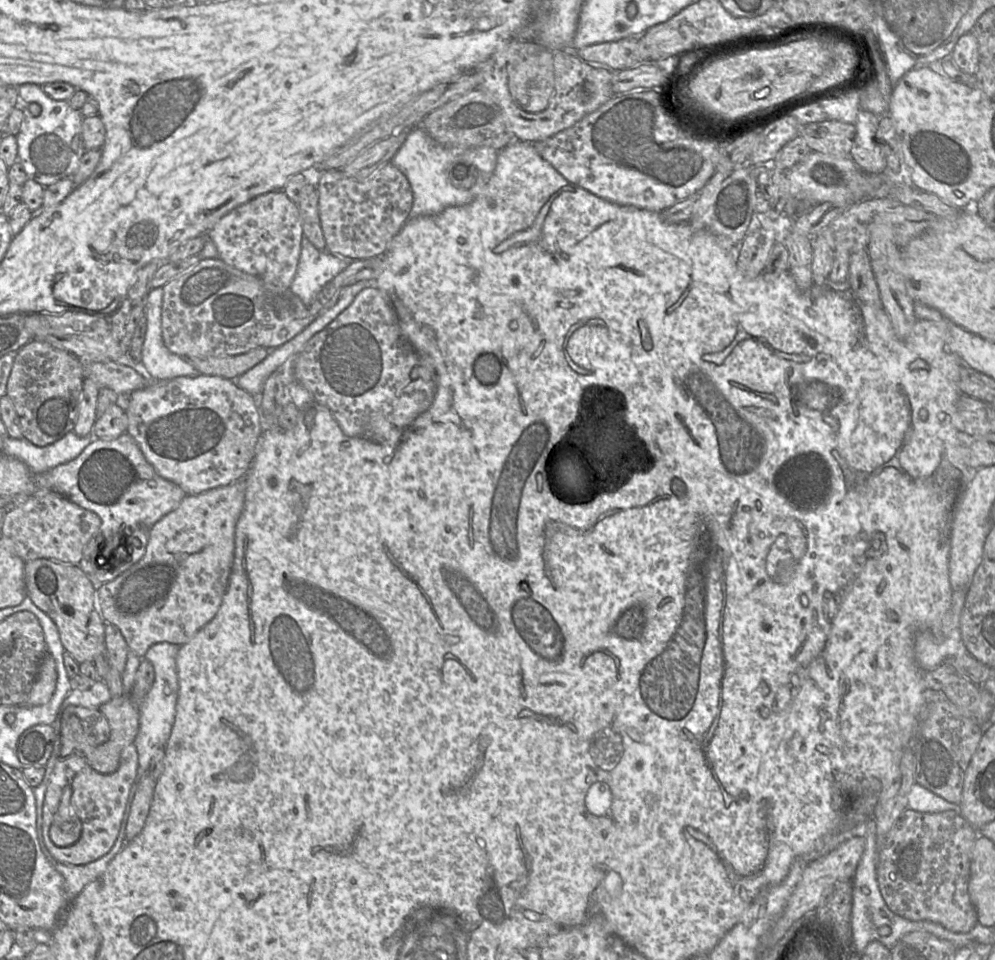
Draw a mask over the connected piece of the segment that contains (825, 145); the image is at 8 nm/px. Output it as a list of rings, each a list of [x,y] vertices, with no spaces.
[[[827,119],[807,124],[801,128],[799,135],[804,138],[811,151],[850,157],[856,128],[850,123]]]

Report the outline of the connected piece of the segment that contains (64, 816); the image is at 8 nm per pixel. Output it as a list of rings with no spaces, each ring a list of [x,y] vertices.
[[[66,786],[50,826],[50,837],[58,847],[71,846],[82,833],[81,821],[71,806],[71,795],[71,787]]]

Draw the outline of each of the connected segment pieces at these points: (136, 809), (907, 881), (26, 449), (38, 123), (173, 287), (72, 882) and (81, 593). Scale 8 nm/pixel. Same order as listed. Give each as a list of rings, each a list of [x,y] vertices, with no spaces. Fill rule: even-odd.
[[[145,773],[138,783],[126,826],[127,841],[134,839],[145,825],[154,797],[156,782],[149,773]]]
[[[906,809],[889,831],[884,847],[879,851],[877,882],[887,907],[895,914],[910,921],[930,921],[942,925],[951,932],[967,933],[978,923],[976,910],[968,893],[972,849],[979,833],[961,815],[953,810],[938,813],[917,812]]]
[[[71,431],[52,444],[38,447],[24,437],[8,437],[3,452],[24,462],[33,473],[40,474],[77,458],[93,440],[93,434],[80,437]]]
[[[23,84],[17,90],[19,96],[15,107],[24,114],[20,131],[16,135],[18,160],[22,163],[28,179],[48,187],[62,179],[72,178],[86,152],[82,136],[81,111],[74,110],[65,100],[50,98],[37,84]],[[25,101],[39,104],[42,108],[40,116],[33,117]]]
[[[384,254],[350,261],[349,265],[329,281],[311,304],[304,304],[288,287],[270,284],[259,277],[240,271],[221,259],[201,259],[187,272],[169,281],[164,290],[162,303],[162,337],[170,352],[182,358],[228,357],[248,353],[265,347],[277,348],[303,331],[319,315],[332,307],[341,290],[359,281],[376,281],[383,270]]]
[[[114,844],[101,858],[85,865],[64,864],[51,860],[51,864],[63,876],[67,902],[73,902],[82,891],[106,870],[113,858],[122,850],[122,845]]]
[[[40,558],[25,562],[27,596],[56,624],[64,649],[81,664],[93,662],[105,648],[105,624],[97,603],[96,589],[78,565]]]

